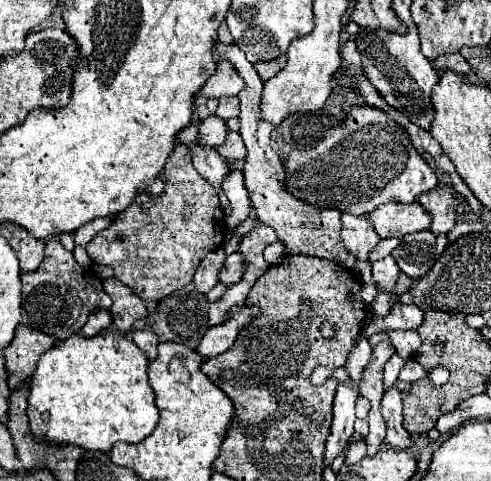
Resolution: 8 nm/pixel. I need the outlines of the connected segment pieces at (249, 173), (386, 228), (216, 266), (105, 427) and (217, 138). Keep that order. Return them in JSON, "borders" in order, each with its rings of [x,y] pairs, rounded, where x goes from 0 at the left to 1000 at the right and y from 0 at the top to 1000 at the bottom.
{"borders":[[[[442,89],[442,110],[458,123],[466,123],[487,156],[499,168],[499,185],[483,198],[487,214],[491,214],[491,235],[487,235],[487,252],[491,252],[491,285],[499,293],[503,306],[503,326],[499,326],[499,393],[507,401],[507,414],[519,430],[523,451],[544,464],[548,472],[560,476],[564,493],[580,505],[580,526],[585,530],[637,530],[637,534],[658,534],[670,543],[690,547],[703,559],[719,559],[723,555],[723,534],[707,522],[707,514],[699,514],[699,501],[690,497],[690,480],[695,480],[695,439],[686,435],[650,435],[637,430],[629,422],[617,422],[609,414],[601,414],[597,405],[589,405],[580,397],[580,356],[576,356],[576,335],[568,331],[568,322],[552,310],[548,301],[548,281],[556,272],[552,256],[544,256],[532,243],[532,185],[536,185],[536,164],[523,156],[519,139],[499,123],[495,106],[483,94],[450,94]]],[[[845,418],[833,426],[788,422],[772,426],[747,455],[764,468],[772,493],[821,493],[829,484],[849,484],[878,472],[878,447],[862,439],[862,430]]],[[[442,518],[442,522],[430,522],[405,551],[397,576],[393,576],[393,597],[405,605],[405,609],[422,609],[430,605],[438,593],[442,593],[442,572],[454,555],[454,543],[458,543],[458,526],[454,518]]],[[[230,684],[173,701],[165,692],[112,713],[84,738],[59,805],[55,867],[71,917],[149,925],[222,942],[230,921],[283,921],[320,888],[324,854],[299,796],[303,751],[283,721]]],[[[430,239],[405,256],[405,281],[401,297],[413,306],[446,306],[458,297],[462,285],[462,260],[450,243]]]]}

